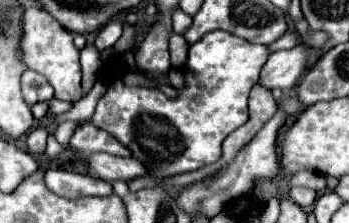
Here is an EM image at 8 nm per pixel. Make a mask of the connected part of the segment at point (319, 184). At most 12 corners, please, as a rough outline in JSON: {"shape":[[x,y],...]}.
{"shape":[[299,171],[291,185],[325,191],[327,181],[315,173]]}

